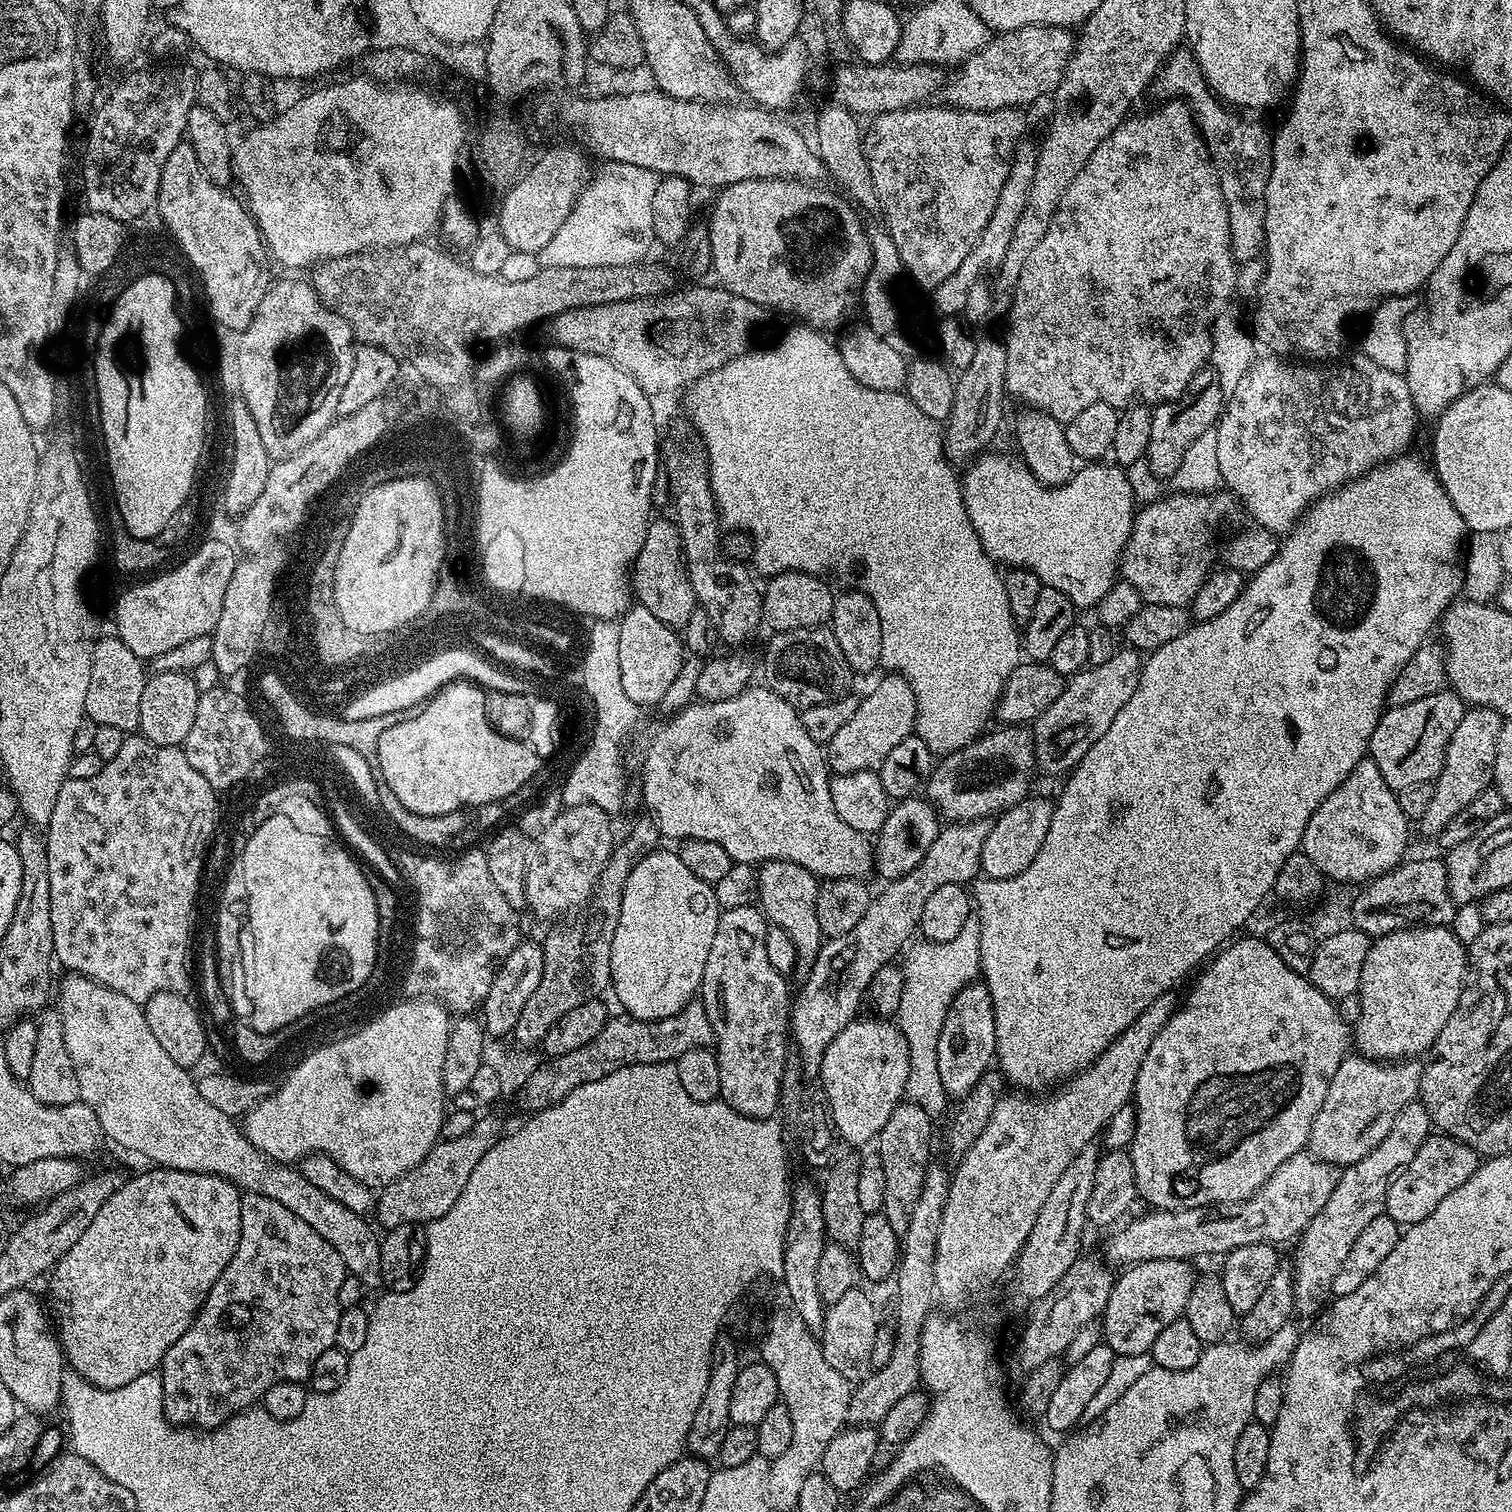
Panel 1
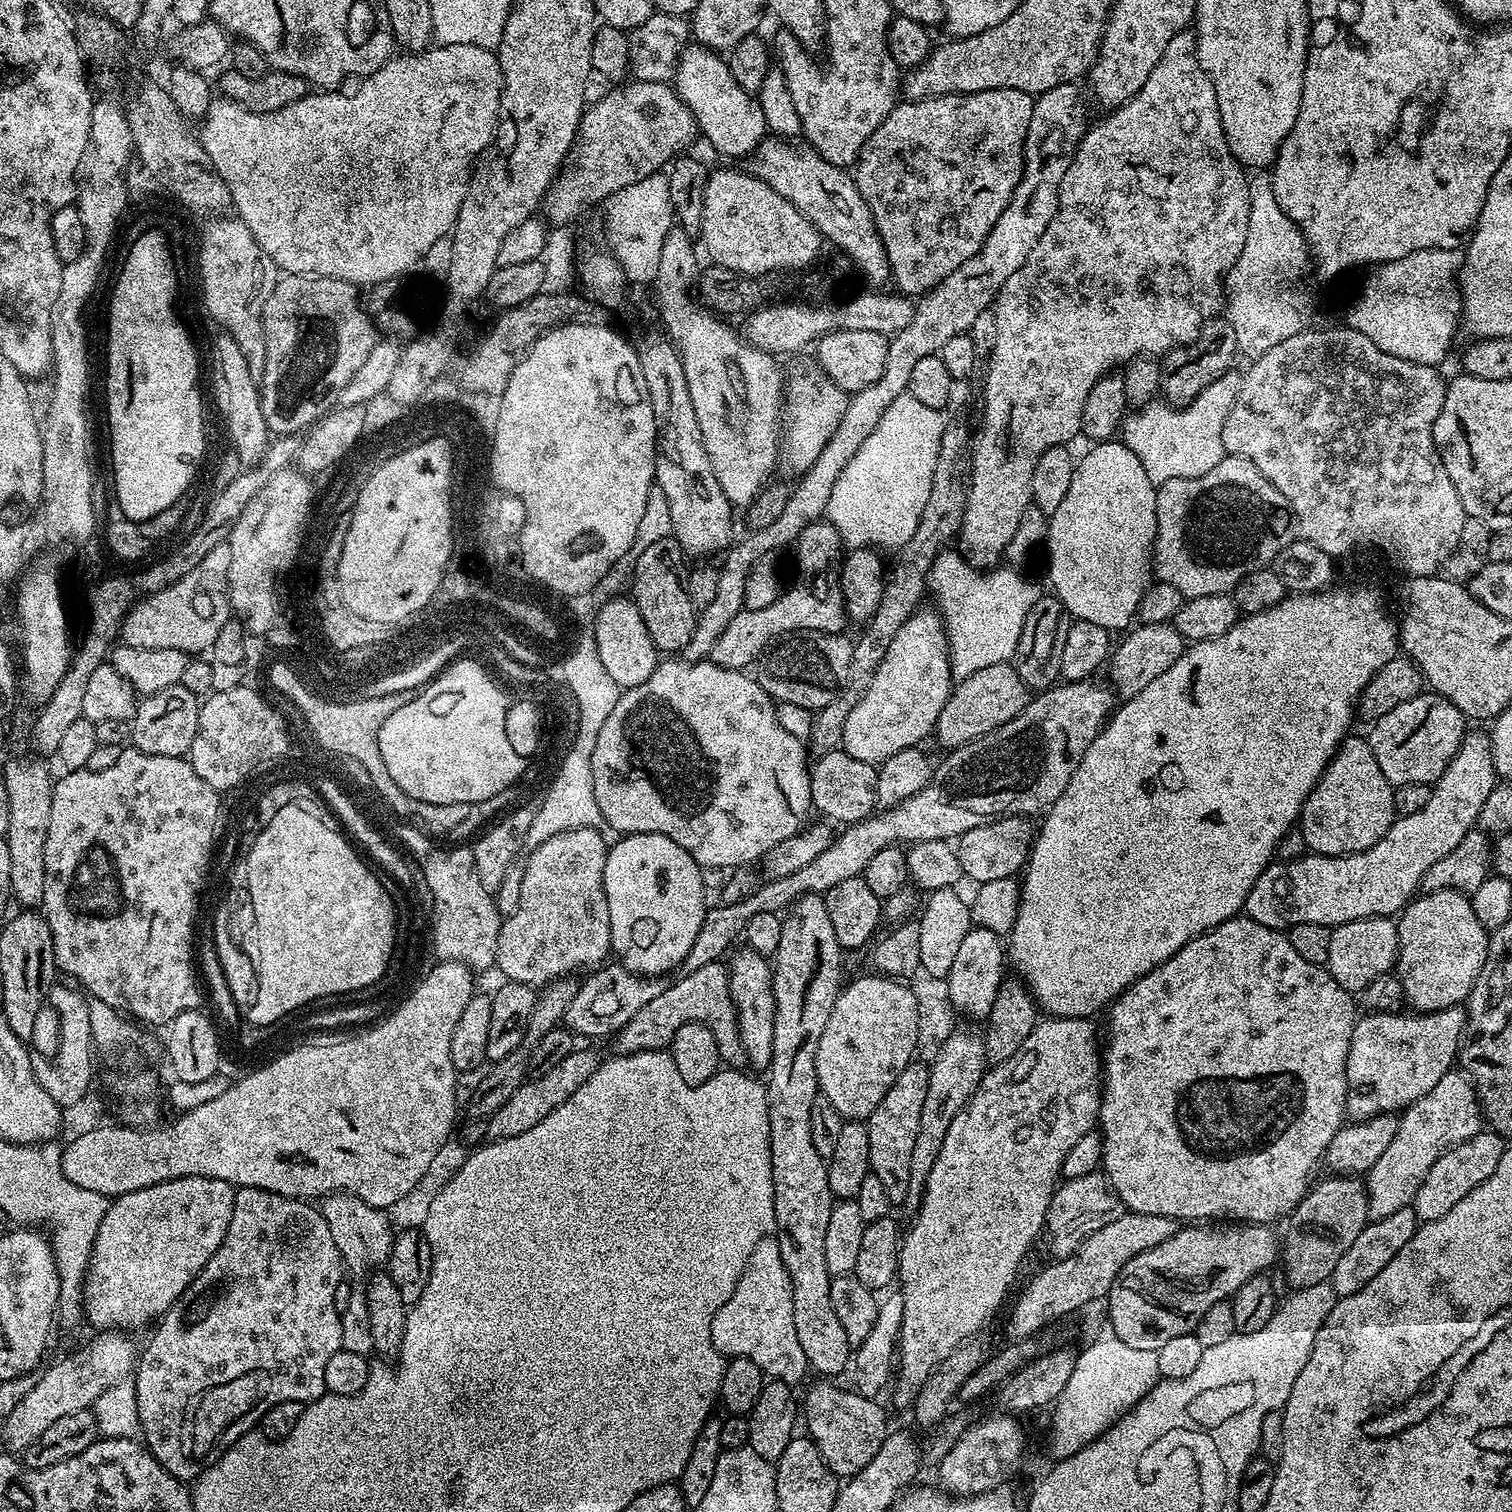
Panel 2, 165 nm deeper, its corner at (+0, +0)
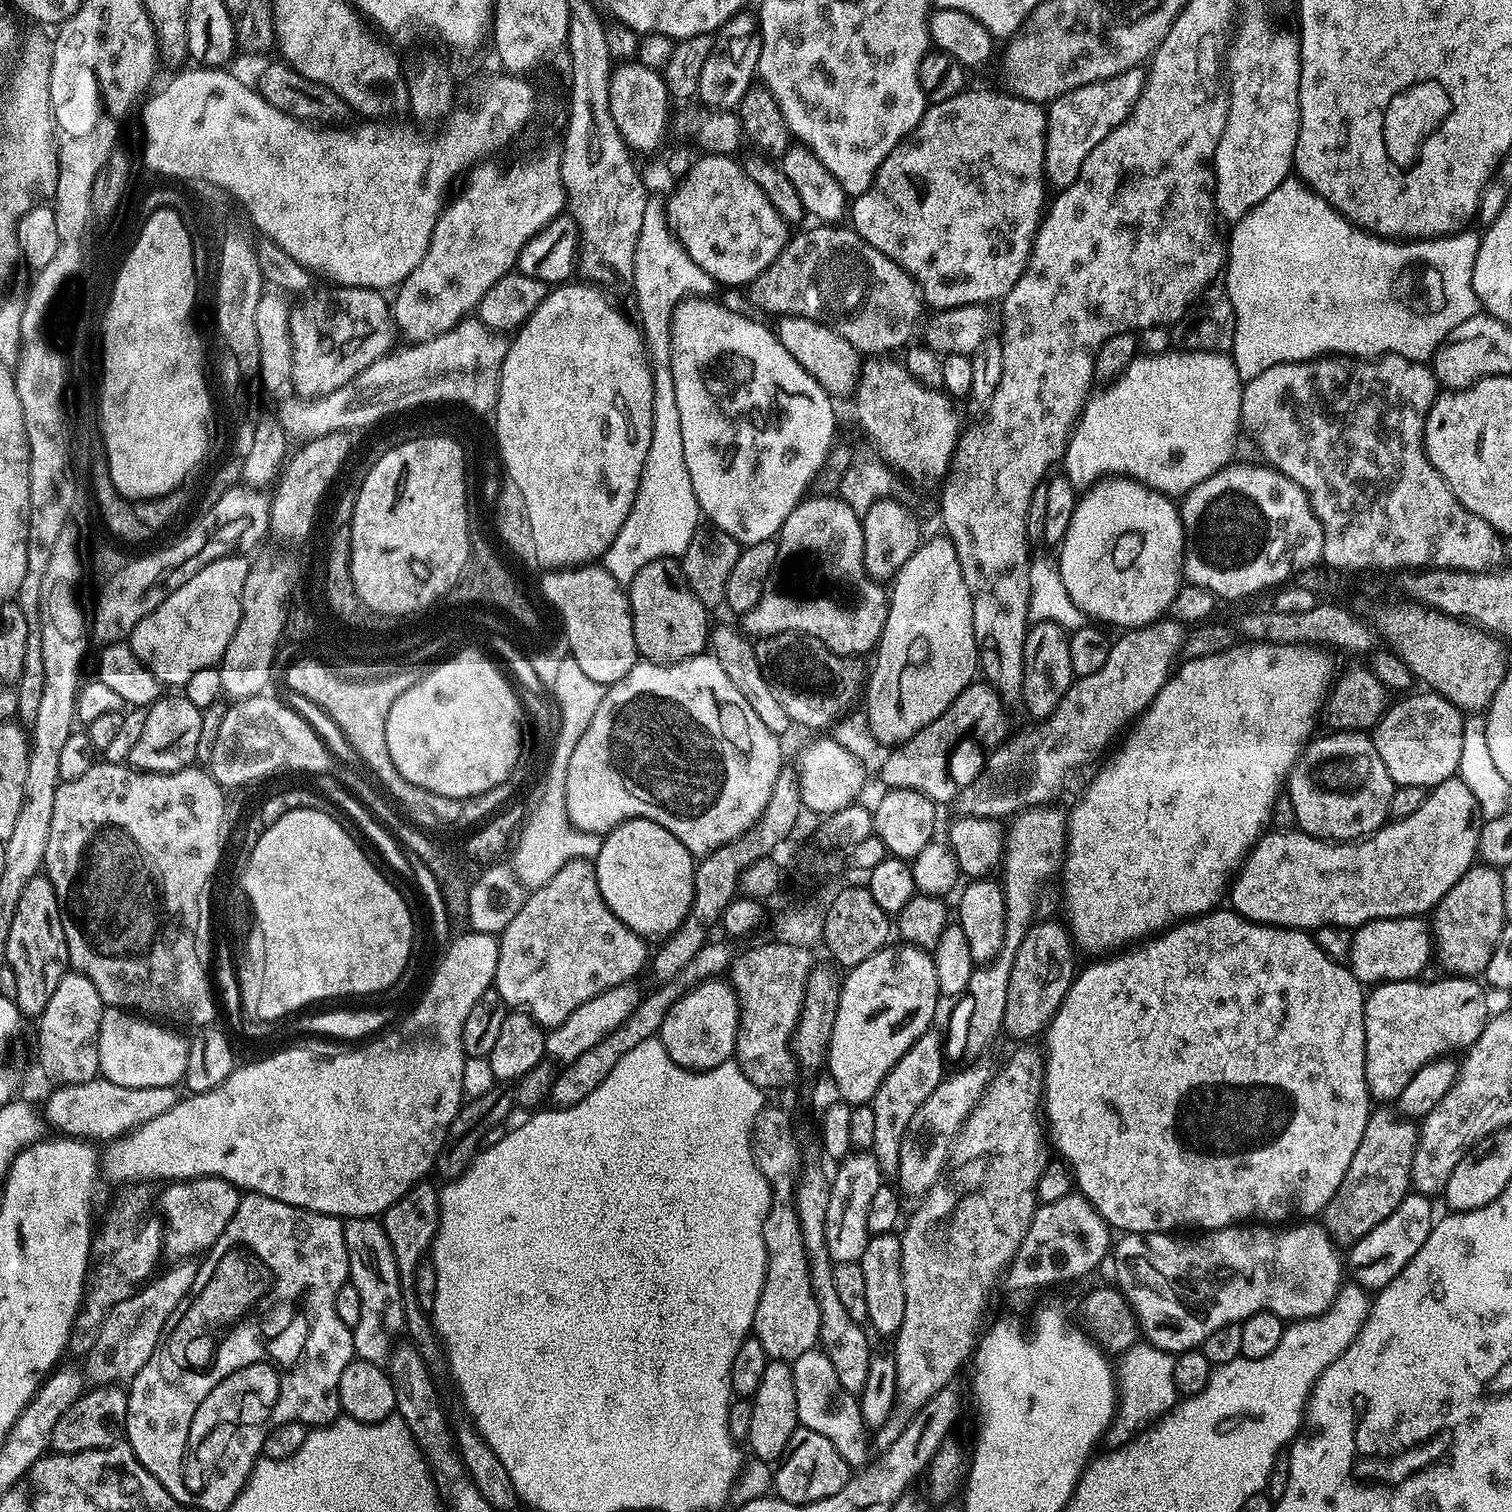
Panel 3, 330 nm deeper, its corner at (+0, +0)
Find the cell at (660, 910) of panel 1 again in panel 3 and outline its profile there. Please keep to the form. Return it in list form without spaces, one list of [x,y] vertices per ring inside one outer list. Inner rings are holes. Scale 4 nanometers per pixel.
[[[628,820],[619,824],[615,830],[607,833],[601,839],[600,852],[594,858],[598,886],[602,890],[602,898],[606,906],[619,918],[632,932],[639,936],[651,938],[660,936],[667,938],[672,935],[675,928],[688,917],[688,911],[694,898],[694,874],[696,864],[692,853],[670,834],[658,822],[649,820]]]

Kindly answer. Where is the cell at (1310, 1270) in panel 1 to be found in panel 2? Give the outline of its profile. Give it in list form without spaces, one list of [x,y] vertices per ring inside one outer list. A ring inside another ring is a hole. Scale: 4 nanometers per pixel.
[[[1449,1074],[1440,1080],[1437,1091],[1430,1092],[1412,1105],[1408,1116],[1400,1120],[1398,1134],[1386,1146],[1382,1156],[1374,1162],[1372,1169],[1366,1173],[1366,1211],[1369,1221],[1386,1218],[1398,1210],[1411,1205],[1418,1190],[1420,1180],[1434,1166],[1442,1149],[1453,1148],[1456,1144],[1466,1142],[1482,1130],[1482,1113],[1478,1103],[1476,1089],[1469,1077],[1464,1074]],[[1427,1112],[1440,1112],[1440,1146],[1436,1145],[1436,1136],[1432,1133],[1432,1124],[1422,1117]]]

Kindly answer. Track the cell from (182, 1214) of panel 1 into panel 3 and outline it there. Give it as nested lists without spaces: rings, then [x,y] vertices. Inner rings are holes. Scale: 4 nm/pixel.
[[[219,1176],[172,1182],[165,1188],[168,1189],[158,1196],[158,1212],[164,1223],[162,1252],[167,1259],[169,1256],[169,1261],[188,1262],[214,1246],[222,1230],[226,1230],[230,1218],[234,1218],[234,1210],[238,1210],[242,1192],[236,1185],[221,1180]]]

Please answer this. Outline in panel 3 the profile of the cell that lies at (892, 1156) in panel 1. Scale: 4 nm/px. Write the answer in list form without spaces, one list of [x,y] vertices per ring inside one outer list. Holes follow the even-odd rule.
[[[929,1030],[916,1039],[914,1046],[910,1046],[910,1050],[906,1050],[906,1054],[898,1058],[898,1062],[894,1062],[890,1074],[886,1074],[882,1086],[878,1086],[874,1098],[870,1101],[874,1110],[874,1142],[870,1152],[875,1156],[885,1177],[892,1178],[897,1175],[906,1126],[910,1126],[910,1118],[918,1114],[918,1106],[922,1106],[922,1102],[926,1102],[926,1098],[934,1094],[945,1076],[944,1040],[936,1030]]]

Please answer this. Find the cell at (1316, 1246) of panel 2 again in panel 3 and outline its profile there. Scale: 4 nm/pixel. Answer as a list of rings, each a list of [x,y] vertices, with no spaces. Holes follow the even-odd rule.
[[[1394,1112],[1369,1115],[1362,1142],[1354,1150],[1354,1158],[1342,1178],[1342,1186],[1334,1190],[1334,1198],[1324,1208],[1322,1223],[1328,1237],[1337,1246],[1351,1246],[1370,1234],[1378,1222],[1385,1220],[1409,1195],[1412,1179],[1412,1159],[1416,1149],[1418,1128],[1415,1123],[1399,1118]],[[1344,1244],[1344,1245],[1343,1245]]]

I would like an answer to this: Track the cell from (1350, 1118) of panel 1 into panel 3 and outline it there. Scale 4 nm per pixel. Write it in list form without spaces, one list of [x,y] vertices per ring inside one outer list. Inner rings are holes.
[[[1417,978],[1376,984],[1364,997],[1369,1097],[1373,1101],[1395,1102],[1422,1066],[1470,1047],[1490,1019],[1484,990],[1485,985],[1476,978],[1439,978],[1429,984]]]

